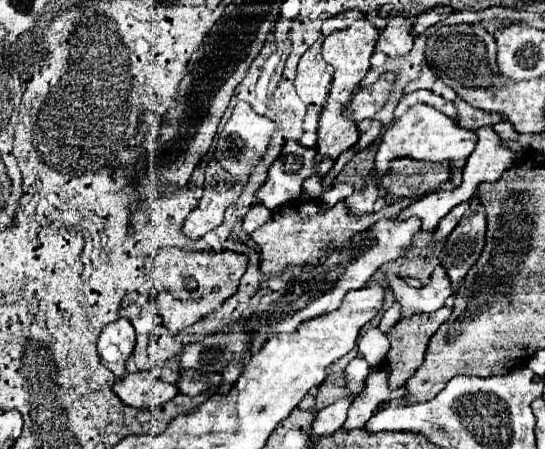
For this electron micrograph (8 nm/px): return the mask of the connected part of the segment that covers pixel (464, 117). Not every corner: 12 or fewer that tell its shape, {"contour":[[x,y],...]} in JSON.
{"contour":[[455,100],[459,126],[479,130],[503,120],[499,114],[477,110]]}

